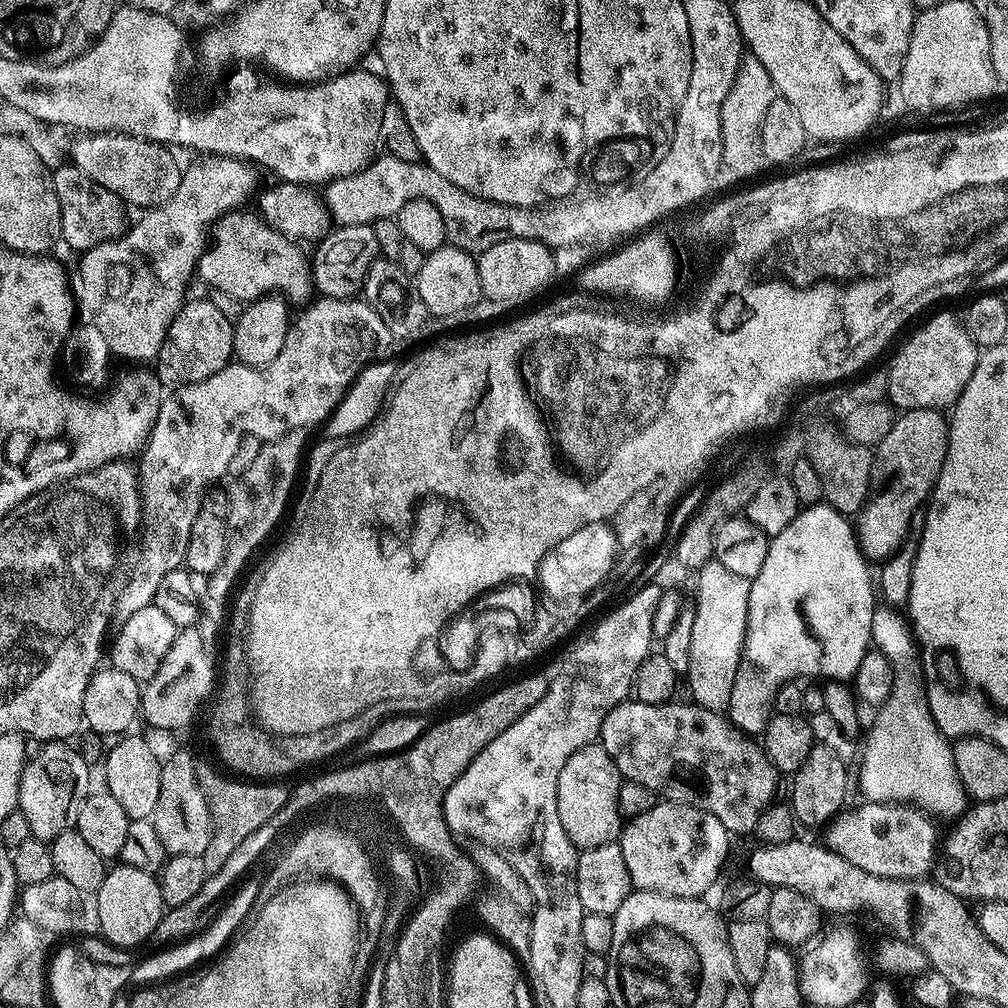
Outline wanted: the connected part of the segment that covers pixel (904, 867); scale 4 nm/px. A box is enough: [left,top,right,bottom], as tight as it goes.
[827,802,938,880]

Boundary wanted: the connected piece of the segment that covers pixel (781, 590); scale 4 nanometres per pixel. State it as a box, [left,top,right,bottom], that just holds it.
[726,502,878,738]

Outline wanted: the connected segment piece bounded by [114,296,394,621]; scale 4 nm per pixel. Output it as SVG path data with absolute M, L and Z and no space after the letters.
M320 296L316 301L301 314L300 317L291 321L288 333L286 334L286 342L282 346L282 350L278 354L278 358L274 358L274 362L265 364L262 368L255 368L249 364L241 364L239 362L229 362L222 370L218 370L218 374L210 374L210 378L206 378L202 382L194 382L193 384L179 385L175 390L163 397L158 410L158 418L152 427L152 435L148 437L147 444L142 449L140 464L138 463L138 475L140 478L140 494L142 497L142 508L145 513L152 515L152 529L148 532L148 549L144 552L144 572L136 572L128 580L128 585L120 592L120 601L117 602L114 612L121 621L130 618L130 614L142 610L147 604L153 603L156 599L156 591L158 585L162 583L162 578L166 578L166 574L170 574L170 570L181 567L186 558L186 546L190 546L190 530L194 530L194 518L198 518L198 510L202 507L206 497L213 491L212 488L228 471L232 468L232 463L236 460L236 455L240 452L240 443L244 440L244 435L253 436L256 442L267 442L282 438L287 432L294 432L299 428L307 429L308 424L323 425L332 412L339 405L344 397L344 393L355 382L356 376L359 375L370 361L375 357L375 352L379 350L380 344L393 343L394 338L390 334L390 330L386 330L386 322L382 322L382 318L378 318L378 314L374 314L372 307L362 298L330 298L329 296Z

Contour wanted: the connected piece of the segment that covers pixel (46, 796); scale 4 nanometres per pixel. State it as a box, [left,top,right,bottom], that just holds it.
[18,742,89,842]

